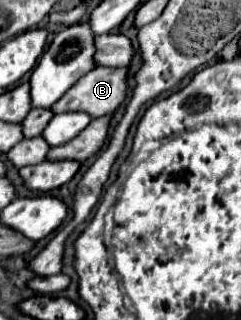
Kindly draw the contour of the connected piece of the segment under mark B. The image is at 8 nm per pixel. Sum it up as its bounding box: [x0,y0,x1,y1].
[50,67,126,119]

